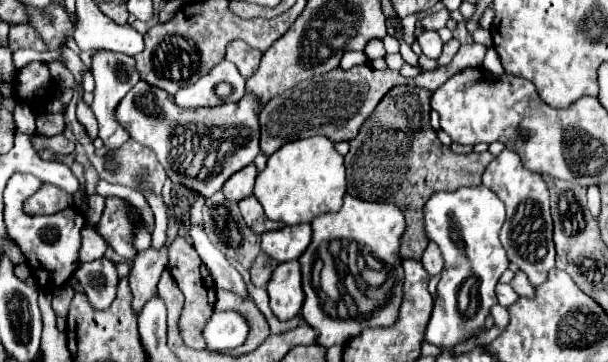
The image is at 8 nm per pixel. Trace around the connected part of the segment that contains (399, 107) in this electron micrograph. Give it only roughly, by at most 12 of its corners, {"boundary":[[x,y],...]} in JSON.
{"boundary":[[396,86],[346,158],[348,194],[402,208],[420,260],[422,208],[480,186],[490,152],[454,154],[430,90]]}

